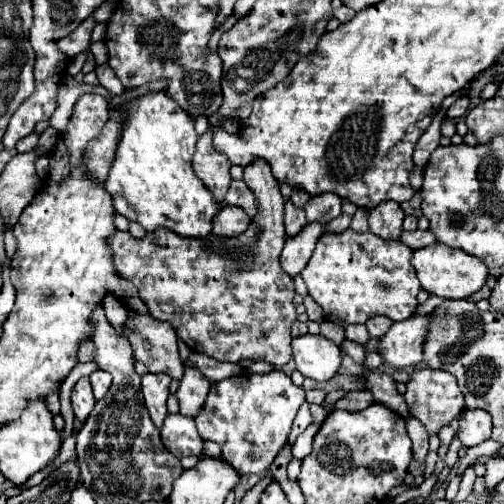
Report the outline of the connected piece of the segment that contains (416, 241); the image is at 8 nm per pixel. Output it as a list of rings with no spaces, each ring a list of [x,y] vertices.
[[[404,231],[402,237],[400,237],[402,243],[406,243],[410,249],[420,249],[420,247],[428,247],[428,245],[434,245],[436,243],[436,237],[430,233],[430,231]]]

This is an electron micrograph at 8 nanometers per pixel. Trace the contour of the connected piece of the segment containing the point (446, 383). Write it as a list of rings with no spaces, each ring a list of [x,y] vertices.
[[[434,369],[414,371],[406,387],[408,391],[404,393],[404,399],[410,409],[410,415],[418,419],[430,433],[438,433],[440,427],[448,425],[454,417],[458,417],[464,411],[464,395],[458,389],[456,377],[446,371],[434,371]]]

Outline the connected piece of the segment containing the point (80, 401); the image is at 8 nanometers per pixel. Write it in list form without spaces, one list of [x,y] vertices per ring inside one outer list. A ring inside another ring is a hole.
[[[82,377],[74,389],[72,389],[72,407],[74,407],[74,415],[80,423],[84,423],[90,415],[90,411],[94,409],[94,395],[92,395],[92,387],[90,387],[90,381],[88,377]]]

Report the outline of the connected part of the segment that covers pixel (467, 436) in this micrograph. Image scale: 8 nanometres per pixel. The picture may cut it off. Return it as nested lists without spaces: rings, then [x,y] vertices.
[[[482,409],[464,411],[460,415],[460,427],[458,427],[456,437],[460,439],[464,447],[474,447],[490,439],[490,431],[492,431],[492,419],[486,411]]]

